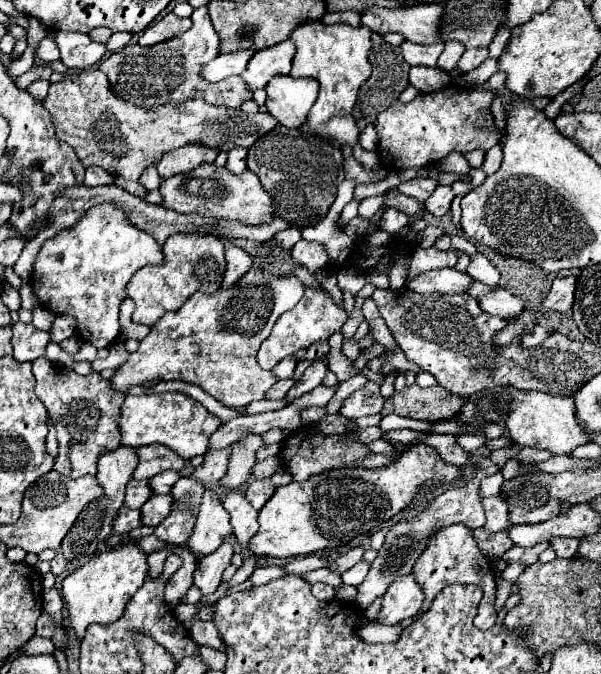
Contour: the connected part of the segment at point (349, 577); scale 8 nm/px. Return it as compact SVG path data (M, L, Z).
M359 561L359 563L357 563L357 565L353 565L351 569L347 569L347 571L341 575L341 579L343 579L343 583L345 583L345 585L355 585L355 587L357 587L357 585L365 579L367 571L369 571L369 563Z

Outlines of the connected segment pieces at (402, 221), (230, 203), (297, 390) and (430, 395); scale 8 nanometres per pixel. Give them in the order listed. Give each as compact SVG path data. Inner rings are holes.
M389 207L389 209L385 209L385 213L383 213L381 221L379 221L379 229L383 229L383 231L387 231L387 233L393 235L399 229L403 229L407 223L409 223L409 217L405 213Z
M199 165L191 173L173 175L161 181L159 187L163 195L163 207L173 209L177 213L197 213L203 217L213 217L217 221L241 221L245 225L263 225L275 217L275 209L271 205L271 197L259 183L257 173L245 171L241 175L229 173L225 167L217 165Z
M325 359L313 361L313 365L307 367L307 371L305 371L303 377L301 377L301 381L299 381L297 385L293 385L293 389L287 393L285 399L287 399L287 401L293 401L293 399L309 393L309 391L315 389L317 385L321 385L321 381L325 379L327 373L329 373L329 365L327 365Z
M409 385L403 387L401 391L393 391L391 397L387 397L381 415L397 413L403 417L419 419L419 421L443 421L443 419L453 419L459 415L461 407L469 401L469 397L457 397L445 391L443 387L419 387L419 385Z

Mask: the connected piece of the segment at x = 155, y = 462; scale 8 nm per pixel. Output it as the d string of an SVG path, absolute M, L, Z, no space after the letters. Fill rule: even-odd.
M145 445L135 449L135 453L139 457L139 465L133 473L133 479L151 479L167 469L181 471L185 465L185 461L167 445Z

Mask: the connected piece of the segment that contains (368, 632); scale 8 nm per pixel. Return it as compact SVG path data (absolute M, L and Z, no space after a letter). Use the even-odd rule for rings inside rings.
M375 621L367 622L359 630L360 637L371 643L390 643L398 640L403 627L399 624L389 626L381 625Z

